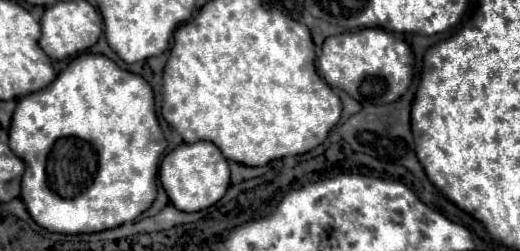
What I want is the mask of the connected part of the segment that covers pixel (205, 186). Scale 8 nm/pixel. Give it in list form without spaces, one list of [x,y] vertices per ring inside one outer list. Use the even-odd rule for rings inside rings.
[[[207,140],[181,144],[175,150],[171,150],[159,166],[159,178],[171,204],[183,212],[197,212],[197,210],[205,210],[213,206],[225,196],[231,184],[229,162],[221,154],[221,150],[213,142],[207,142]]]

